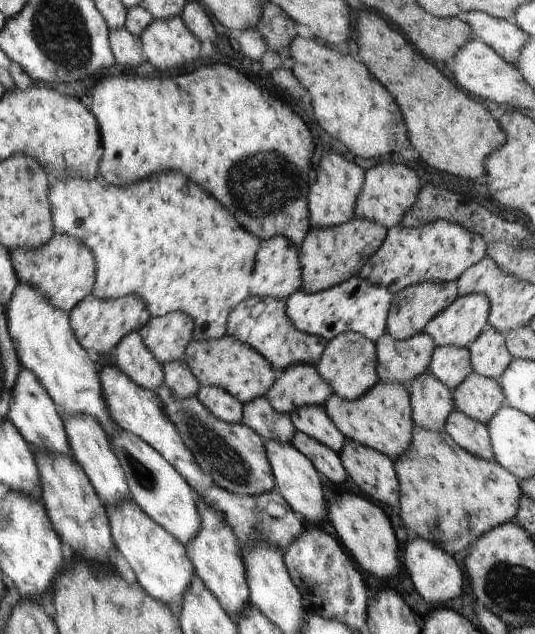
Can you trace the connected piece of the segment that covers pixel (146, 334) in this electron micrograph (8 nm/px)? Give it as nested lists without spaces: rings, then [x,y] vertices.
[[[170,312],[151,319],[139,330],[142,342],[154,354],[154,358],[164,365],[166,362],[183,362],[187,344],[193,338],[194,320],[186,312]]]

